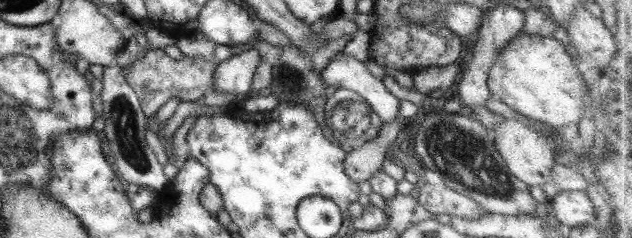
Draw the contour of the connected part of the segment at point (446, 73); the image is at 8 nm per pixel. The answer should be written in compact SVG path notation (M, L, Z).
M458 63L450 65L432 65L432 67L418 67L414 71L408 69L406 72L411 77L413 88L418 90L422 95L428 96L431 91L440 89L446 90L451 86L458 73Z

